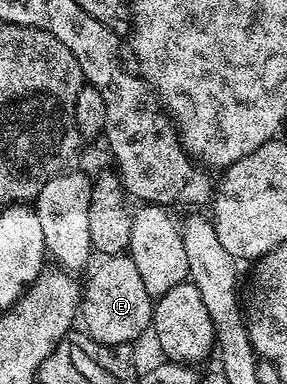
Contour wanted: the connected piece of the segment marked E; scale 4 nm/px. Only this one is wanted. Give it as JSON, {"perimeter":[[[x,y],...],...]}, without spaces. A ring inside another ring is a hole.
{"perimeter":[[[95,254],[84,271],[88,277],[82,289],[80,321],[90,339],[102,346],[125,346],[149,330],[153,322],[154,297],[146,290],[129,254]]]}

